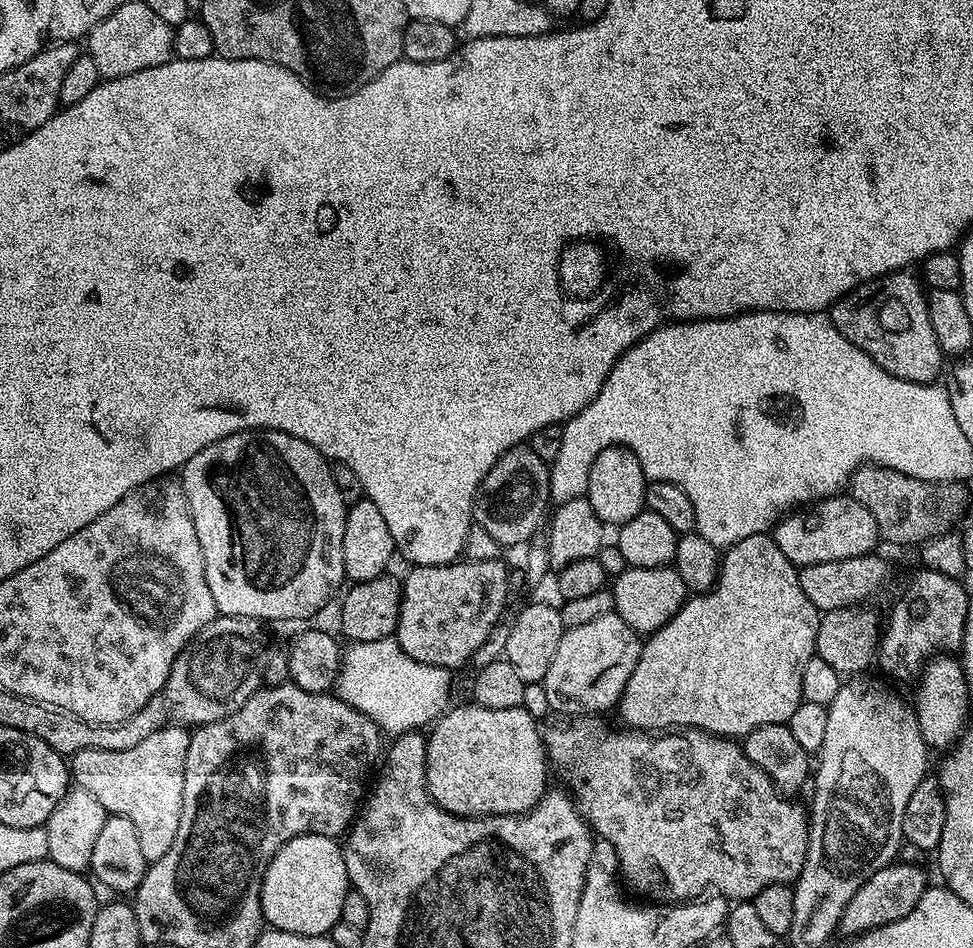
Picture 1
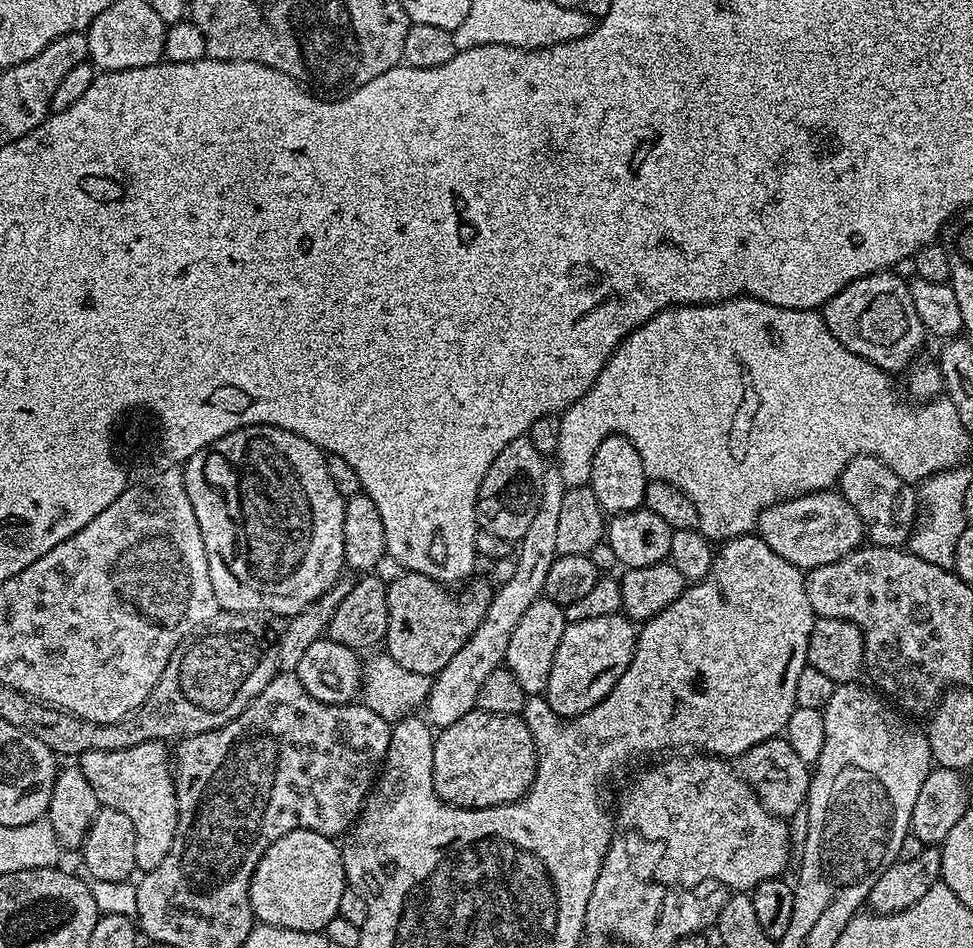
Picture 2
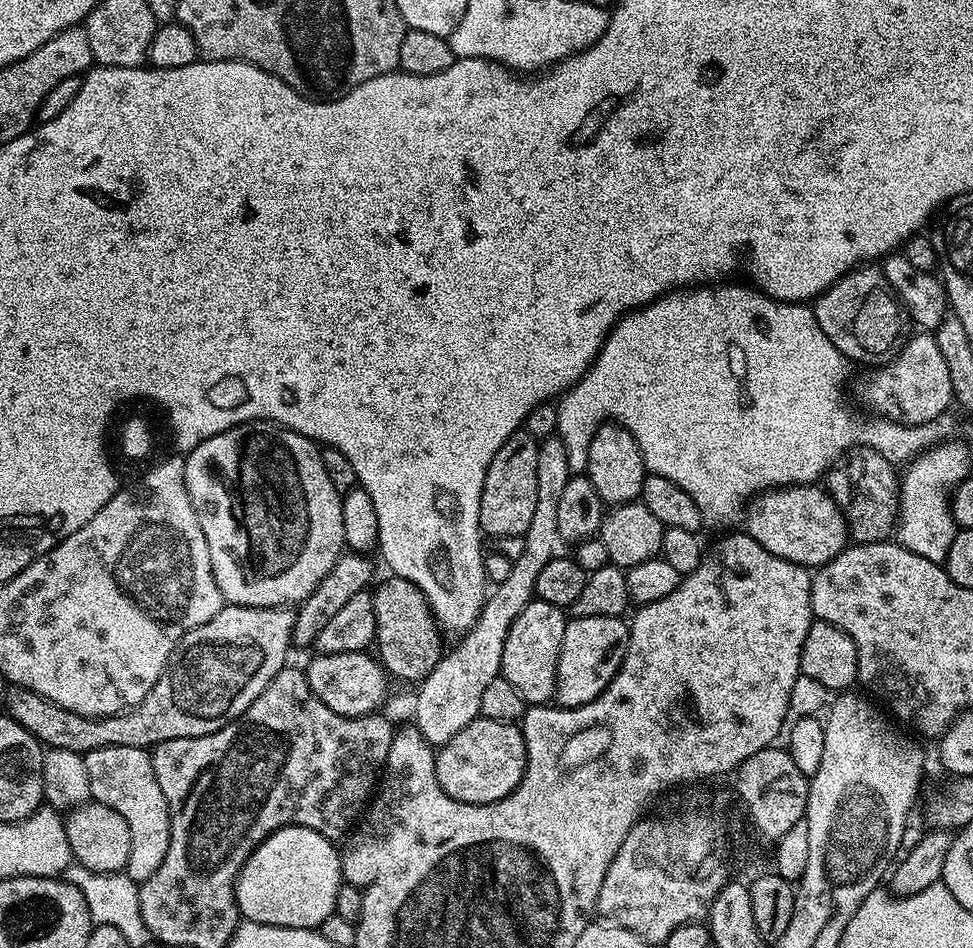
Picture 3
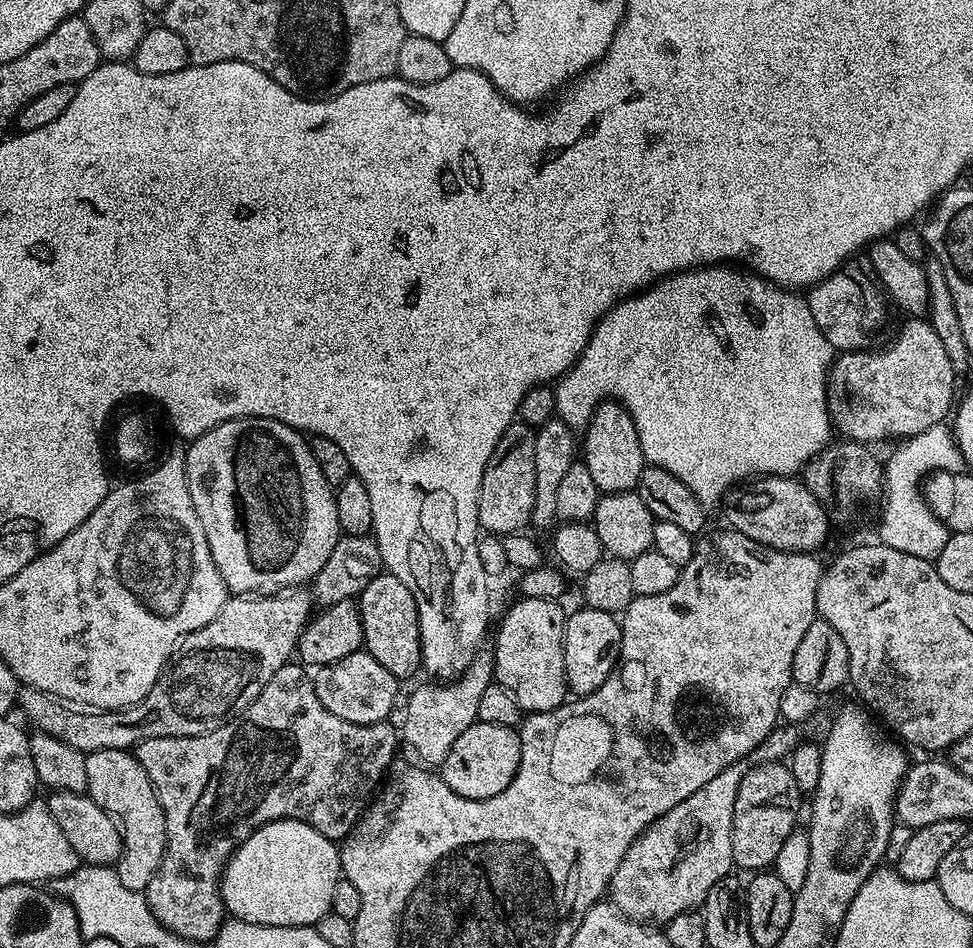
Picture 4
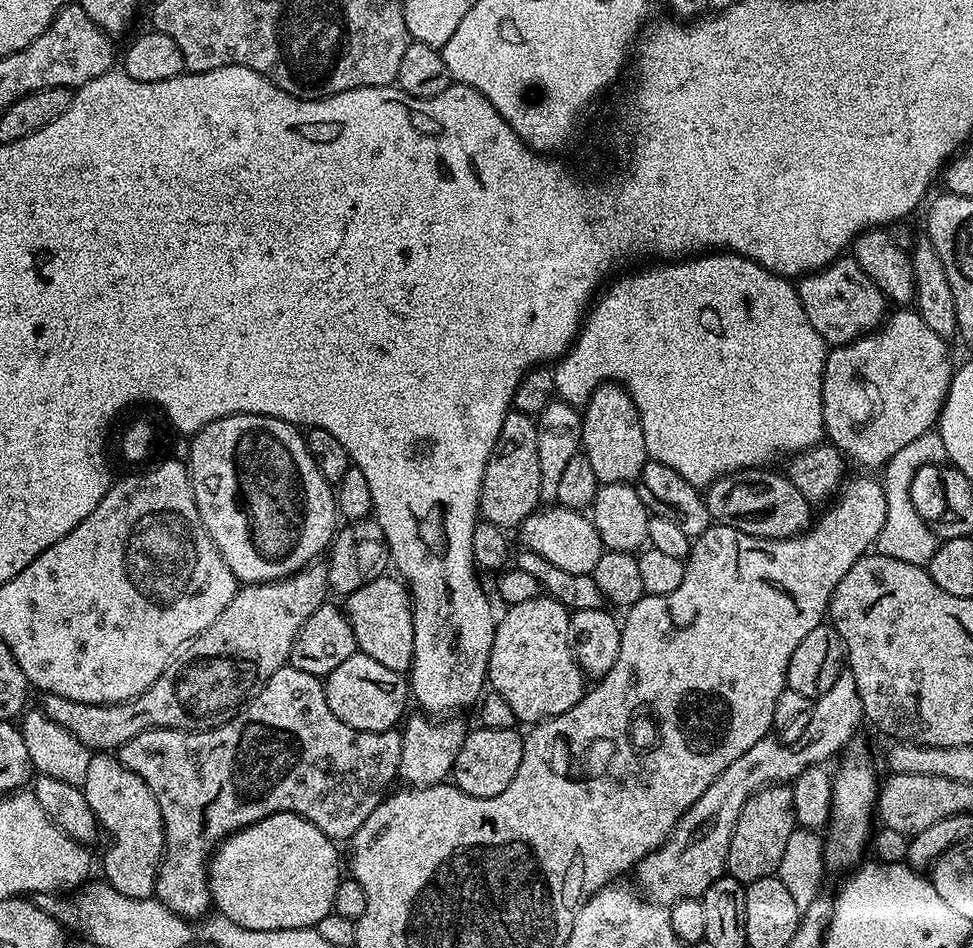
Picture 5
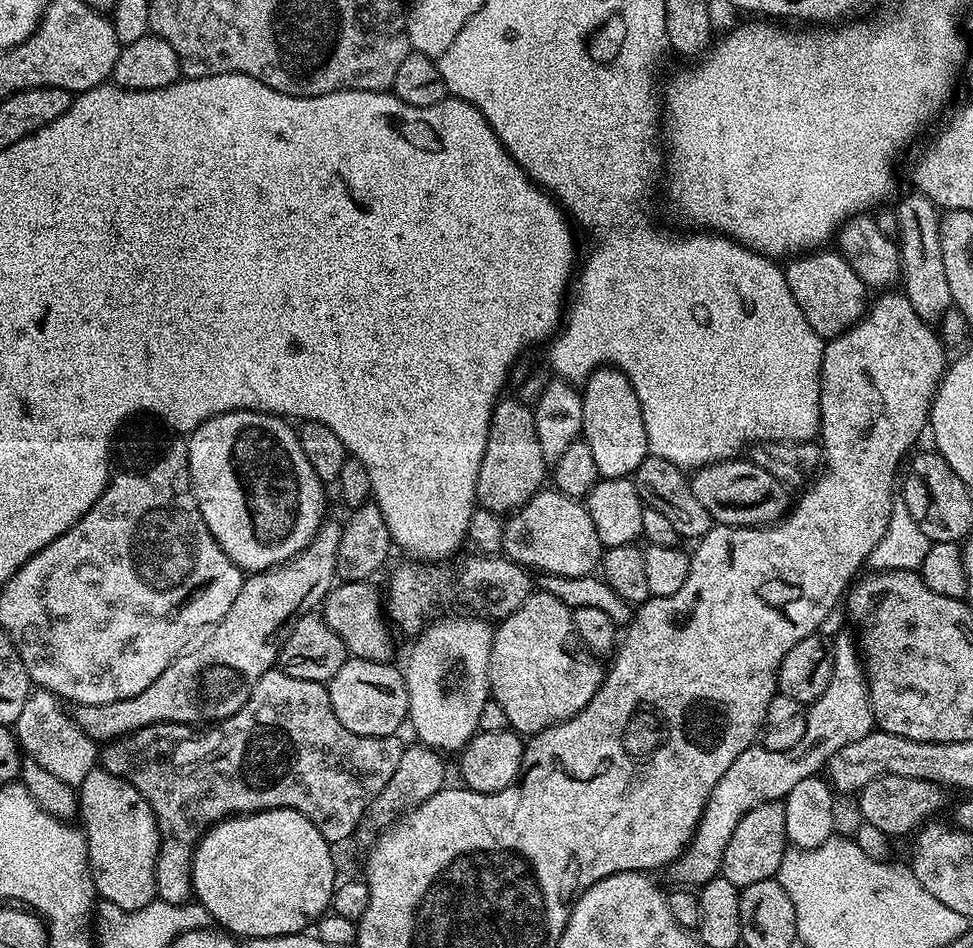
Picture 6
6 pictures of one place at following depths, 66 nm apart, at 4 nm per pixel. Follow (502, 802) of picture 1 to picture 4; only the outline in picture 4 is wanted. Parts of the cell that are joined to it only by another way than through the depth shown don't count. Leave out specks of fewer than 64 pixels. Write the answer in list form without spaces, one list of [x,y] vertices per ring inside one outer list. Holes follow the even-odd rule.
[[[479,722],[471,724],[458,734],[458,742],[454,742],[450,754],[446,754],[442,765],[446,786],[450,786],[454,794],[462,794],[462,798],[494,798],[494,794],[502,794],[502,790],[510,786],[520,765],[521,751],[522,737],[516,728]]]

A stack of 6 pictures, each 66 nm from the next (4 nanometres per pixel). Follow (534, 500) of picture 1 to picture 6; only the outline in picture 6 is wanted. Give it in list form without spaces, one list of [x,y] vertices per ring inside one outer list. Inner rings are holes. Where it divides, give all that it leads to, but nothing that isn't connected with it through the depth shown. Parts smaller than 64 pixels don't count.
[[[501,399],[492,410],[486,454],[482,454],[482,466],[478,470],[476,499],[479,507],[497,514],[511,514],[535,492],[541,491],[543,480],[546,480],[546,465],[534,430],[532,408],[522,400]]]

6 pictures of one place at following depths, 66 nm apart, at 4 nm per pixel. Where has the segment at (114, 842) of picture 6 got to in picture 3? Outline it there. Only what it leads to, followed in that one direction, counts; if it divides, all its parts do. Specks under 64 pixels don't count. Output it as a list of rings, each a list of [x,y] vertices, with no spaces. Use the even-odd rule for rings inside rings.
[[[106,746],[83,753],[86,774],[90,778],[92,800],[118,810],[130,826],[130,862],[126,875],[142,882],[162,866],[166,850],[170,850],[170,822],[168,803],[162,794],[162,786],[154,778],[154,766],[149,749],[134,746]]]

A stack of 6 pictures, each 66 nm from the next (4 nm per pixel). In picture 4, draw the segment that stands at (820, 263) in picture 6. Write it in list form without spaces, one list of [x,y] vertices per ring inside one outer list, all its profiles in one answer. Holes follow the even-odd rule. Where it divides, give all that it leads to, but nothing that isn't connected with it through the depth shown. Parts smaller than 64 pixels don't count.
[[[842,266],[834,274],[812,285],[807,289],[806,299],[810,315],[832,349],[837,353],[867,352],[879,345],[876,343],[880,335],[888,328],[890,301],[871,275],[865,272],[864,276],[862,269],[848,267],[852,266]]]

